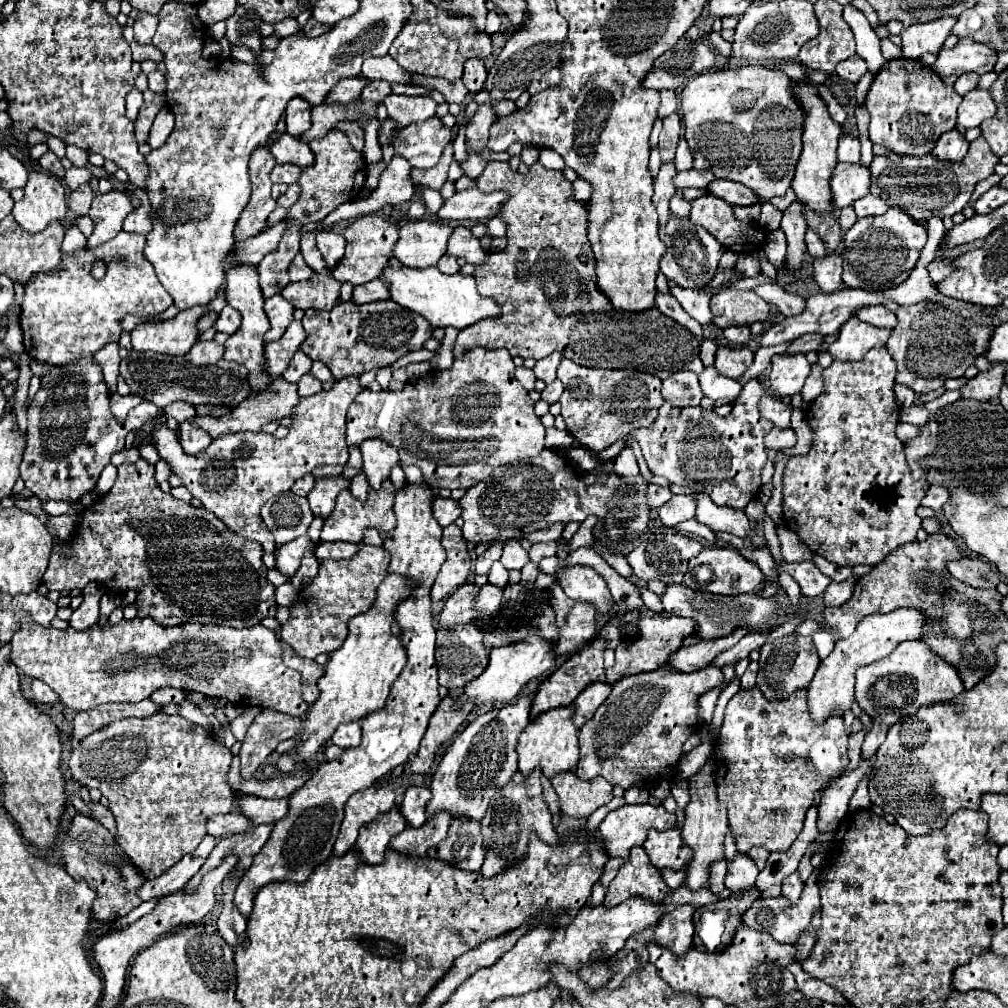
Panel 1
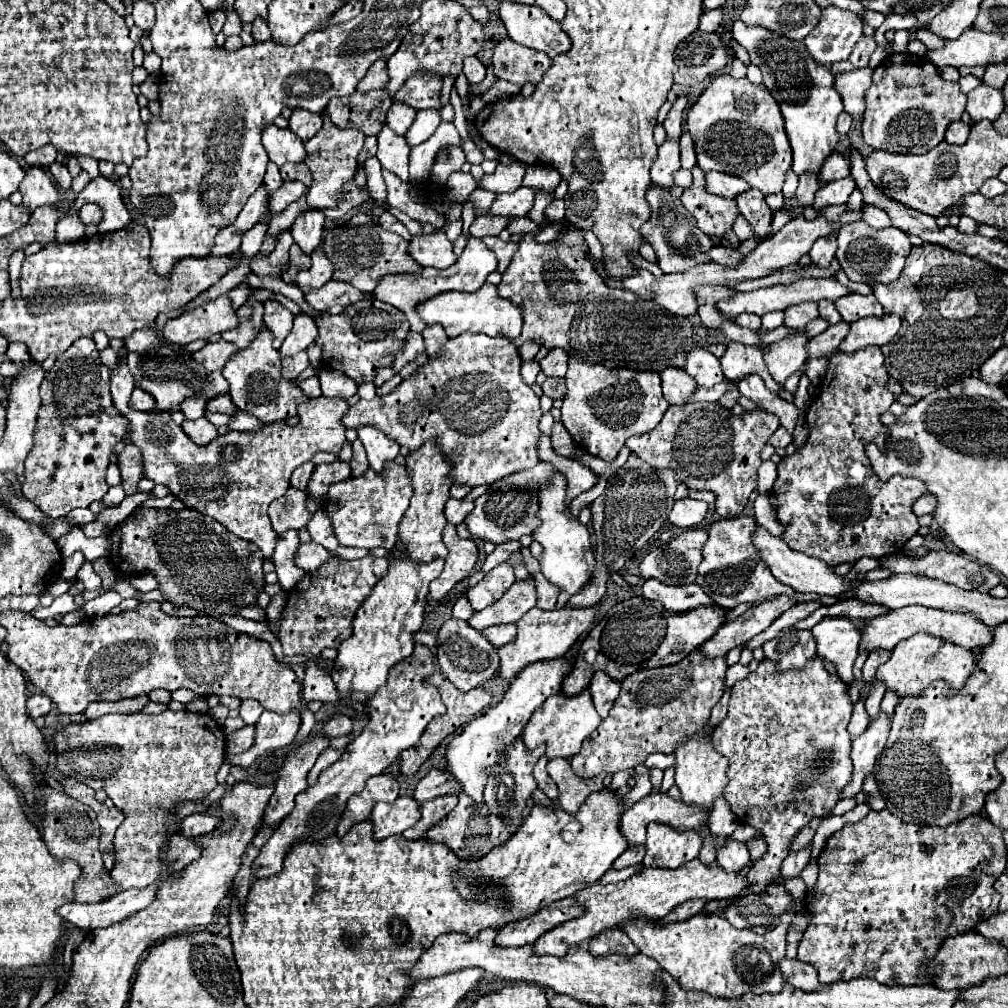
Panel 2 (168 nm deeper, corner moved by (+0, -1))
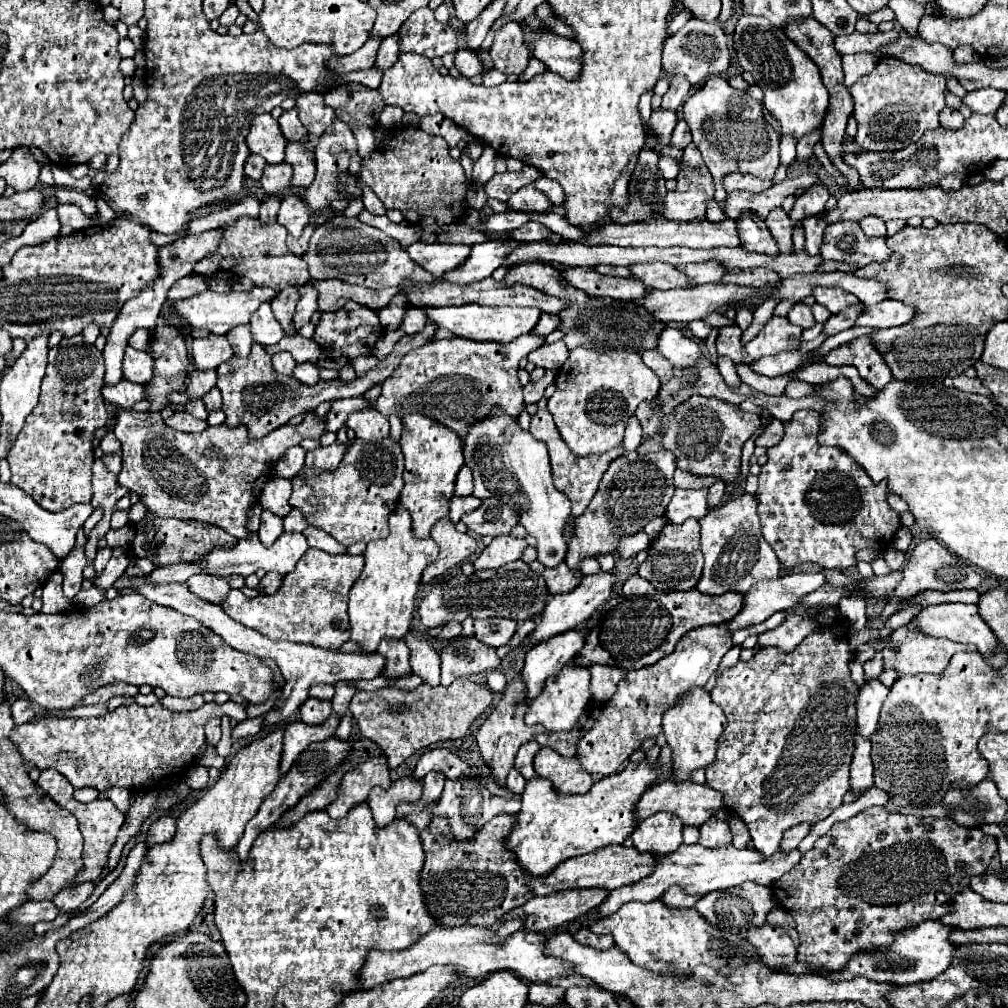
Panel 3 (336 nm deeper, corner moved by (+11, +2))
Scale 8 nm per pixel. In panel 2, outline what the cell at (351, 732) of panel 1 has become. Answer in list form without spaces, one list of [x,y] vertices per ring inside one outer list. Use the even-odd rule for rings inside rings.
[[[334,713],[328,717],[328,721],[322,727],[322,733],[328,737],[340,737],[348,735],[352,731],[352,719],[344,713]]]

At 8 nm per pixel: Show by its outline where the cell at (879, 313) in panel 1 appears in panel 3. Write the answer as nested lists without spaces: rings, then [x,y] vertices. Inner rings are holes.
[[[815,288],[813,292],[815,300],[819,304],[823,304],[831,314],[839,314],[841,310],[849,308],[849,306],[859,306],[861,302],[857,300],[857,296],[837,290],[837,288]]]

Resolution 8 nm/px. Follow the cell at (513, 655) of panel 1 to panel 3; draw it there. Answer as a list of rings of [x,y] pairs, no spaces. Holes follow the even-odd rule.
[[[599,572],[595,576],[585,576],[579,582],[579,586],[575,586],[571,592],[553,596],[547,602],[547,606],[545,606],[545,610],[541,614],[541,620],[537,622],[535,630],[525,638],[525,642],[543,642],[543,640],[549,640],[549,638],[553,638],[557,634],[563,634],[567,630],[573,630],[573,628],[581,626],[597,610],[597,606],[603,604],[609,598],[613,584],[615,584],[615,576],[611,572]]]

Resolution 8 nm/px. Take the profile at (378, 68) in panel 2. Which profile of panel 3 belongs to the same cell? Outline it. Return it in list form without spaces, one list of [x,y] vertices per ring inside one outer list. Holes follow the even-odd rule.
[[[397,34],[391,36],[391,38],[383,38],[383,40],[381,40],[381,46],[379,46],[379,50],[377,50],[377,58],[375,58],[371,70],[385,72],[389,66],[393,66],[393,62],[397,60],[397,56],[399,56]]]

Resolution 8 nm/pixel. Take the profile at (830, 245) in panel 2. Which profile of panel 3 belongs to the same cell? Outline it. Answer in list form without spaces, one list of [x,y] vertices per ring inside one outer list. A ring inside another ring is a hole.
[[[811,216],[805,220],[803,230],[805,230],[805,252],[819,254],[819,248],[823,242],[823,230],[825,230],[823,220],[817,220],[817,216]]]

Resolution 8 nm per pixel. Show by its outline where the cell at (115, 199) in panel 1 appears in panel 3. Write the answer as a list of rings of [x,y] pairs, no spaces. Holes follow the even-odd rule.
[[[59,204],[57,214],[59,214],[59,222],[71,226],[73,230],[83,230],[91,226],[91,218],[77,204]]]

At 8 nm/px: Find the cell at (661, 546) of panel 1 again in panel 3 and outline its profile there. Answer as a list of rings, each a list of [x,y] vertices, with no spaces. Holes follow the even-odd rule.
[[[689,518],[683,524],[667,524],[659,540],[651,544],[647,550],[645,562],[639,566],[639,574],[655,584],[663,592],[675,590],[691,590],[697,584],[697,576],[701,576],[701,548],[699,548],[699,522]]]

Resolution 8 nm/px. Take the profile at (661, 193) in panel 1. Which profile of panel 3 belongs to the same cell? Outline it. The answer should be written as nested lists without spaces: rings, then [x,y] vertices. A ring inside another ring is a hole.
[[[661,108],[653,110],[653,116],[649,120],[649,134],[653,136],[653,140],[659,146],[667,146],[669,140],[671,140],[675,124],[677,124],[677,114],[675,112],[663,112]]]

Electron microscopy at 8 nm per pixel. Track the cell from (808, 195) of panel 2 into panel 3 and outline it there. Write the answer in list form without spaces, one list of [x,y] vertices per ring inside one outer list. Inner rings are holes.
[[[817,130],[817,132],[813,132],[813,136],[805,136],[805,140],[799,140],[799,142],[797,142],[797,160],[807,160],[807,158],[811,158],[813,146],[819,142],[819,138],[821,138],[821,134],[819,134],[819,130]]]

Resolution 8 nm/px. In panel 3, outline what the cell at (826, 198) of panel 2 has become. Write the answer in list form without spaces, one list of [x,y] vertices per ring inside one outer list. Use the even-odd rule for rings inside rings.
[[[813,184],[811,188],[807,188],[797,200],[795,206],[789,214],[791,220],[801,220],[813,214],[819,214],[825,210],[825,202],[829,200],[829,190],[825,184]]]

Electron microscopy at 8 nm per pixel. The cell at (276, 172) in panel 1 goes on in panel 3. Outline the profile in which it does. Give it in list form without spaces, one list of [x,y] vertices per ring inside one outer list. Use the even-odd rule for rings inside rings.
[[[297,142],[287,144],[285,162],[293,168],[293,178],[291,178],[293,188],[301,190],[301,188],[307,188],[313,182],[315,160],[309,160],[309,156],[305,156],[305,152],[301,152],[301,144],[297,144]]]

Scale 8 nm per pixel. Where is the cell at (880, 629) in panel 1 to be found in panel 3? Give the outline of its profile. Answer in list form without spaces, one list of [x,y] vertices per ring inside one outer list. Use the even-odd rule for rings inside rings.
[[[935,604],[935,606],[927,606],[907,626],[915,628],[919,632],[925,632],[927,636],[947,638],[947,640],[953,640],[953,642],[975,644],[981,654],[985,654],[985,656],[991,654],[991,664],[995,668],[1003,666],[1003,662],[1005,662],[1005,654],[997,652],[997,644],[999,644],[997,638],[993,636],[991,628],[981,620],[975,604]]]

